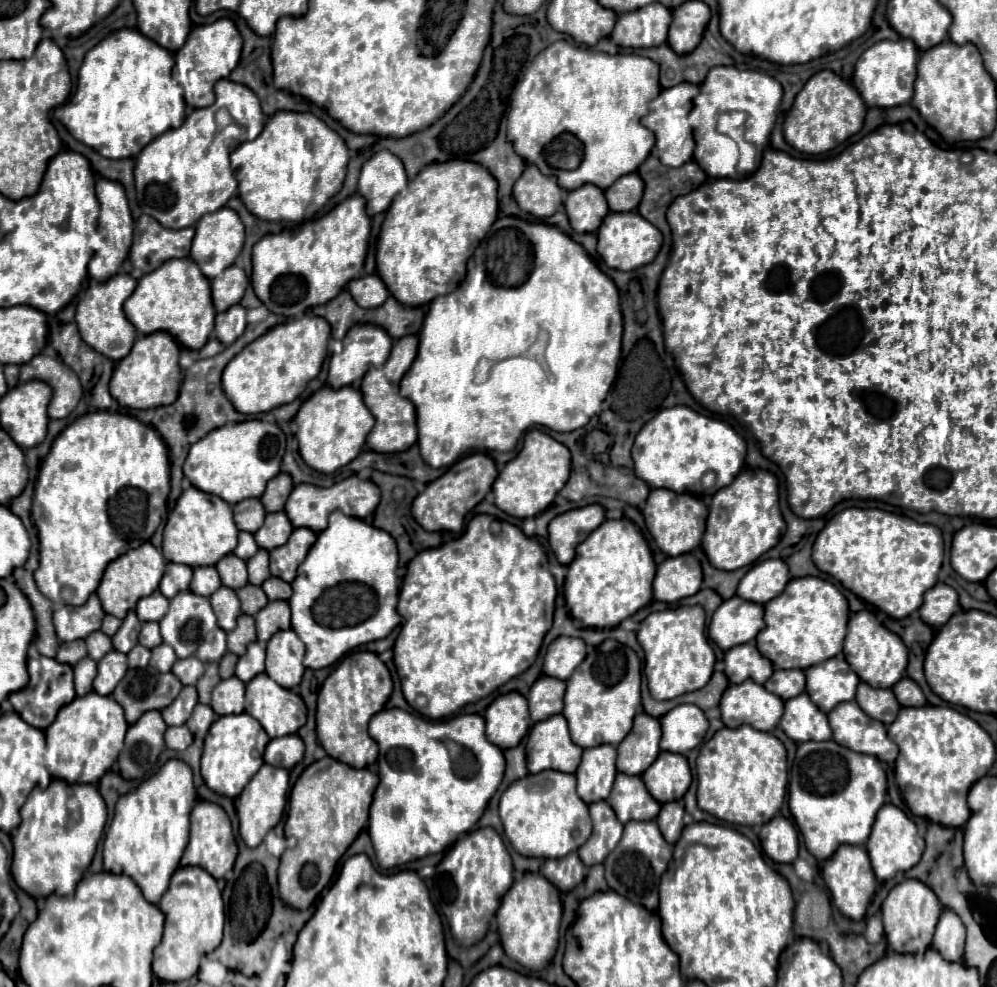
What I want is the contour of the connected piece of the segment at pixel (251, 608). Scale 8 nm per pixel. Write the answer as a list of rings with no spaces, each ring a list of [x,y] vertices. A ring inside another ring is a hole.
[[[253,584],[239,588],[237,594],[239,594],[239,600],[241,600],[243,614],[251,614],[251,616],[255,616],[269,602],[265,592],[259,586],[253,586]]]

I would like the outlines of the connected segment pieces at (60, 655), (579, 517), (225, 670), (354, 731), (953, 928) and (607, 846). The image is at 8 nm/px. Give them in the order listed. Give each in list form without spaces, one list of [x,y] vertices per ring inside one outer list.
[[[75,640],[75,642],[65,642],[59,646],[57,652],[57,662],[61,664],[69,664],[75,666],[75,662],[79,662],[81,658],[87,656],[87,648],[85,648],[85,640]]]
[[[599,504],[575,508],[553,518],[549,524],[549,544],[557,562],[567,566],[575,556],[577,544],[581,544],[603,520],[605,512]]]
[[[227,652],[223,658],[221,658],[221,662],[219,662],[219,676],[225,680],[225,678],[231,678],[233,674],[235,674],[235,666],[237,666],[237,656],[235,654],[231,654],[231,652]]]
[[[355,652],[345,656],[327,676],[317,698],[317,740],[325,752],[349,766],[365,768],[377,760],[377,744],[367,734],[371,716],[385,708],[393,690],[387,666],[373,652]]]
[[[943,910],[933,936],[933,948],[939,950],[947,962],[963,962],[963,946],[965,926],[961,918],[951,910]]]
[[[607,802],[591,804],[589,814],[593,820],[593,834],[579,848],[579,858],[585,866],[595,866],[601,864],[607,854],[617,846],[623,832],[623,824],[617,820],[613,808]]]

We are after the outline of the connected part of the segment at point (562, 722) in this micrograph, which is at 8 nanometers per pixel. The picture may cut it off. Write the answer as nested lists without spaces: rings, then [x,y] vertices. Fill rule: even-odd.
[[[557,714],[533,726],[527,740],[527,770],[531,774],[543,770],[575,774],[581,754],[583,748],[571,740],[565,716]]]

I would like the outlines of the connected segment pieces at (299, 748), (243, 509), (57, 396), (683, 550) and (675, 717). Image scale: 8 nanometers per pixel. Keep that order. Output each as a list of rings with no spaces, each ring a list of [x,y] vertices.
[[[297,734],[273,738],[267,744],[265,750],[265,764],[271,766],[283,766],[285,770],[291,770],[295,764],[299,764],[305,756],[305,744]]]
[[[247,498],[239,504],[235,504],[233,514],[235,514],[235,524],[239,530],[247,530],[249,534],[255,534],[255,530],[259,530],[259,526],[263,526],[265,510],[257,498]]]
[[[39,354],[31,362],[23,364],[21,370],[27,370],[27,380],[41,380],[51,386],[49,418],[67,418],[79,404],[83,396],[79,378],[59,358]]]
[[[653,488],[645,502],[643,516],[645,516],[647,530],[651,532],[653,540],[661,548],[661,552],[665,556],[675,556],[675,554],[687,554],[695,546],[701,544],[705,520],[707,520],[707,506],[703,504],[703,500],[699,500],[691,494],[677,494],[673,490]]]
[[[695,704],[675,706],[663,718],[659,718],[659,722],[663,728],[661,750],[673,754],[685,754],[697,748],[709,730],[709,722],[703,710]]]

